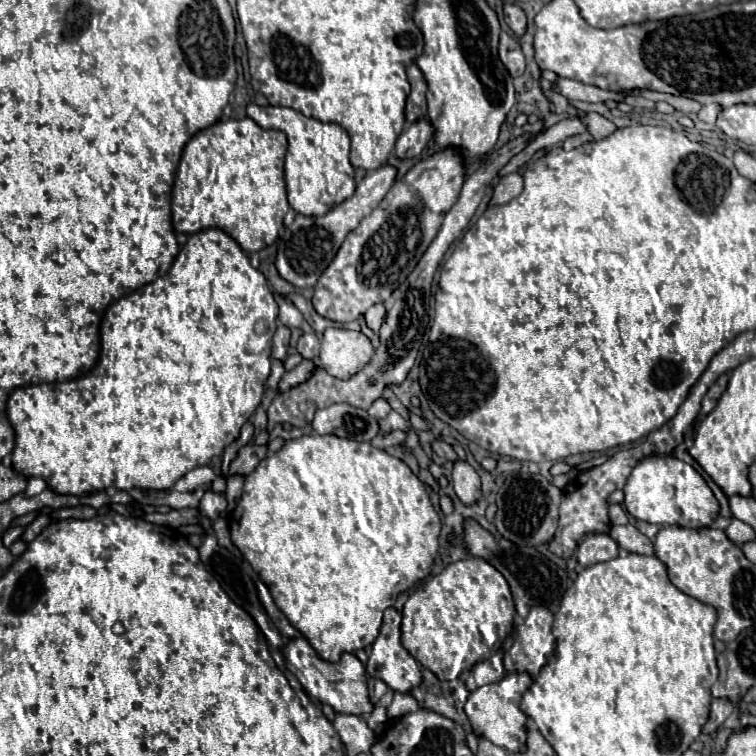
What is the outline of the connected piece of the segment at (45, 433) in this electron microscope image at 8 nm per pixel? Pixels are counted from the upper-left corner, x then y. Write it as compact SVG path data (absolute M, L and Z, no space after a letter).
M203 229L191 235L187 245L179 251L177 259L173 261L163 281L147 283L141 289L125 295L123 299L107 307L101 323L101 357L89 375L65 383L43 383L43 385L19 387L9 395L7 417L15 429L15 449L11 453L13 469L23 477L45 479L49 489L61 495L97 493L107 487L117 487L123 491L129 491L131 487L153 489L153 491L171 489L175 481L179 481L191 469L199 465L207 465L211 457L221 455L225 447L239 437L239 429L243 427L243 423L255 413L257 405L261 403L263 391L266 389L265 381L271 369L269 357L271 357L271 339L275 327L277 327L277 303L269 291L267 279L263 277L261 271L251 267L247 253L227 233L219 229Z

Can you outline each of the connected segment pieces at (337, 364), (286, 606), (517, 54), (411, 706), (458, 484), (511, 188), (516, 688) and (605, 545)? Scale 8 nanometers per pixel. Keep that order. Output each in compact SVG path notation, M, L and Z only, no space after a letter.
M327 327L323 331L319 365L337 379L349 379L355 371L369 363L373 345L361 331Z
M317 433L287 441L277 453L265 457L257 465L257 469L245 477L243 497L239 499L230 515L229 525L237 525L230 527L231 540L249 561L253 571L261 577L261 581L269 587L275 605L285 613L289 623L307 637L307 641L311 643L311 647L315 647L319 657L333 663L339 661L343 653L355 653L357 649L369 647L379 635L383 611L395 603L399 593L411 589L415 583L429 577L431 563L439 547L437 537L441 531L441 519L425 491L425 485L413 475L413 471L401 459L385 453L383 449L375 449L371 443L359 443L353 439L341 439L337 435L317 435Z
M503 33L501 35L501 43L499 43L499 57L503 61L503 65L507 67L507 71L513 75L513 77L519 77L523 75L525 71L525 57L523 57L523 51L521 51L521 45L515 37Z
M395 691L393 703L387 707L387 717L389 717L389 719L399 719L399 717L403 717L405 713L411 713L411 711L417 711L417 709L419 709L419 705L417 705L417 701L415 701L413 695Z
M457 459L453 463L453 487L455 487L457 497L465 505L473 505L481 497L481 481L479 481L479 475L463 459Z
M509 173L495 187L491 205L503 205L503 203L515 199L521 191L523 191L523 177L519 173Z
M507 673L499 683L483 685L475 689L467 699L467 717L477 737L487 737L491 743L505 747L509 753L523 751L525 747L525 723L527 715L517 707L523 693L531 686L532 679L527 673Z
M603 533L587 535L577 547L577 559L583 567L595 565L601 561L611 561L617 555L619 555L619 545L609 535L603 535Z

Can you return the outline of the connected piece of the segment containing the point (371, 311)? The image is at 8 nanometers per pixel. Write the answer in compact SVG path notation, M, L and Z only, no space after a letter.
M377 303L377 305L373 305L373 307L369 307L369 309L365 311L365 321L367 321L367 325L369 325L375 333L379 331L383 319L385 319L385 307L383 307L383 303Z

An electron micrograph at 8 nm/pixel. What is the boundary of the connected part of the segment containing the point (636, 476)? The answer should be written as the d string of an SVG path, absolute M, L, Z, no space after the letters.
M645 457L633 469L623 491L627 511L639 521L701 529L709 527L719 515L719 503L705 479L677 457Z

